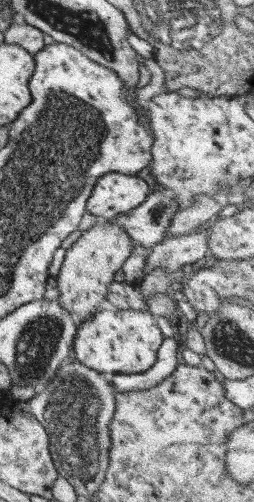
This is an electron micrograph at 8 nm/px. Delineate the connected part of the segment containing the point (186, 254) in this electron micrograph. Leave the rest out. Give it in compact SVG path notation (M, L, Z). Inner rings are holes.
M210 228L202 229L198 233L162 239L162 242L148 249L148 255L144 259L144 274L146 275L152 267L160 267L164 271L174 273L183 265L190 265L202 259L208 253L208 236Z

